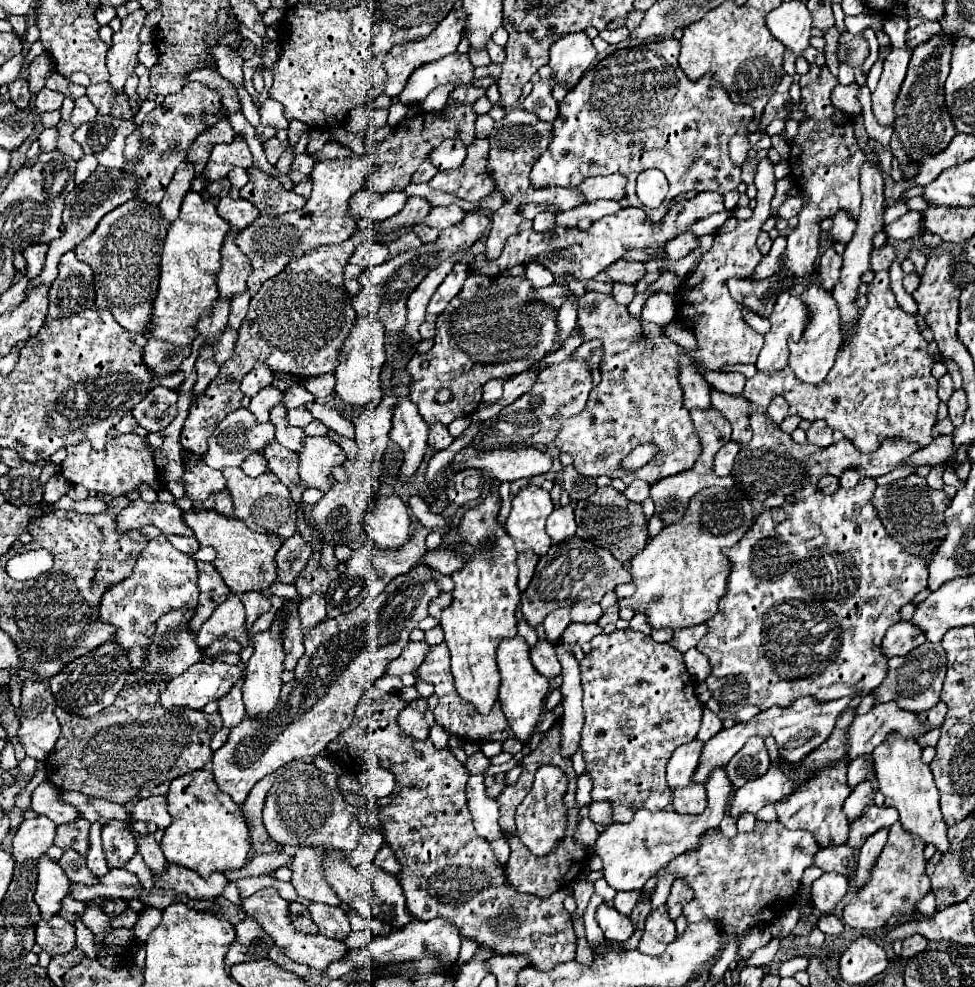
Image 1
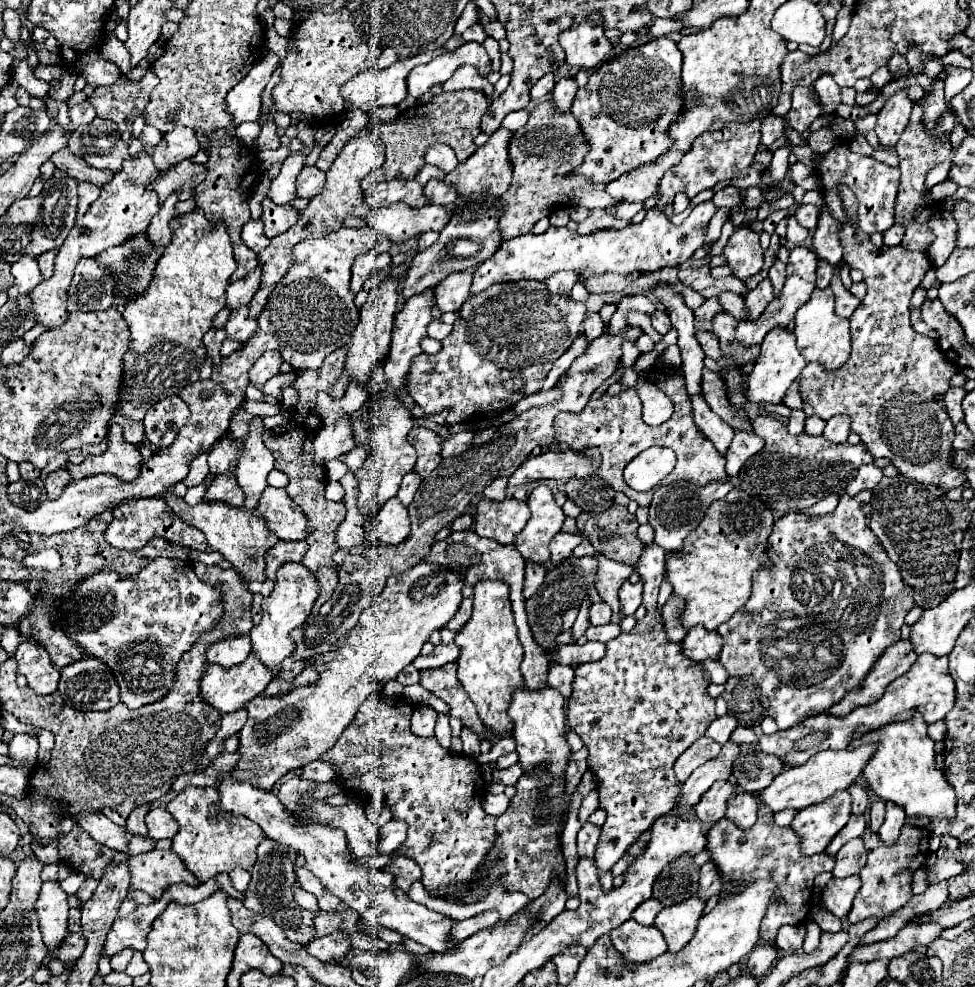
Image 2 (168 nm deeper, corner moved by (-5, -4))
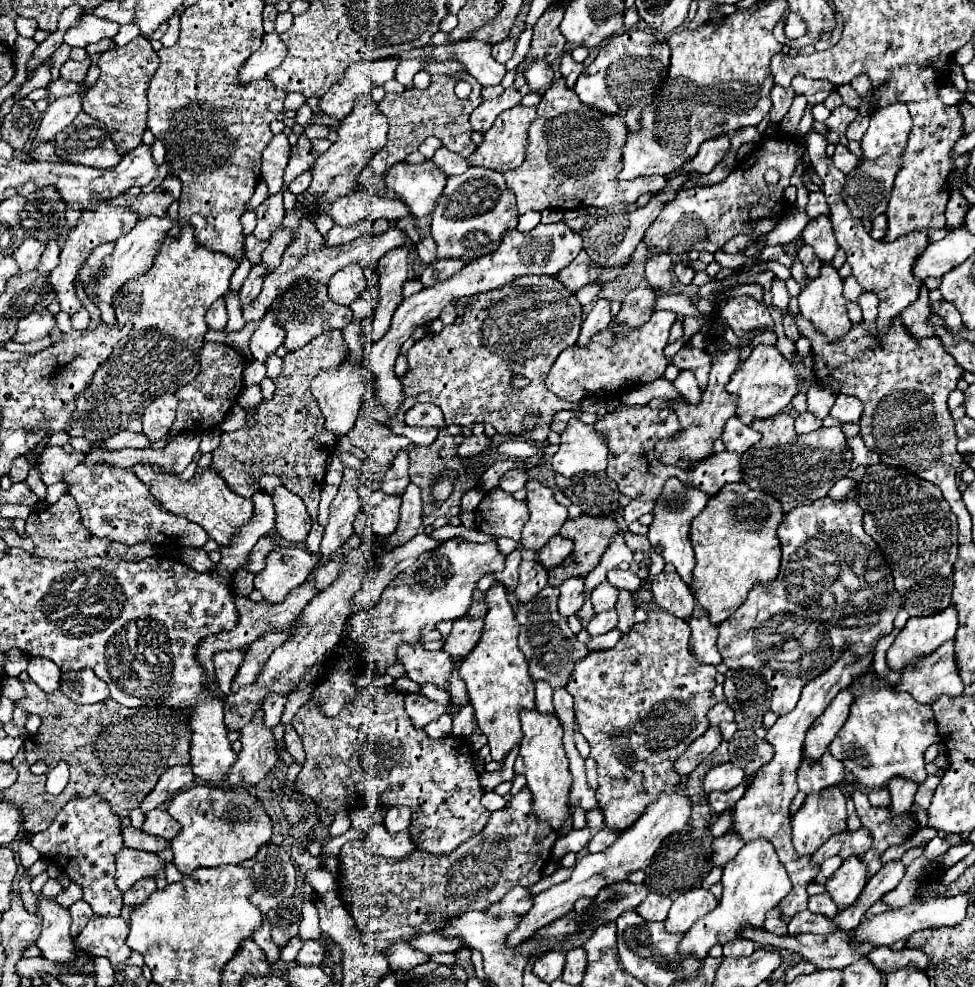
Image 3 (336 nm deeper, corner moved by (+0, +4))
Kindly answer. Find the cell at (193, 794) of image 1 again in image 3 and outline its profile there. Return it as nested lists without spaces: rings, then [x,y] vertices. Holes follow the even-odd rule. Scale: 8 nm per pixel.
[[[207,784],[193,786],[173,796],[167,812],[181,824],[181,832],[171,840],[171,848],[175,856],[173,864],[185,876],[189,876],[195,868],[215,868],[221,864],[239,864],[249,860],[257,854],[257,848],[271,838],[271,820],[265,814],[263,804],[259,800],[251,800],[251,796],[243,796],[243,792],[239,792],[239,796],[231,796],[231,792],[219,792]]]

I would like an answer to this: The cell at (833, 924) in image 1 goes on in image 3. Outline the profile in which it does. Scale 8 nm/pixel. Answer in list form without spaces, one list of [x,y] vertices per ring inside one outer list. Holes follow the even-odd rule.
[[[823,892],[819,896],[811,896],[809,898],[809,910],[815,914],[823,914],[827,918],[833,918],[837,914],[837,906],[833,904],[833,900],[829,900],[827,892]]]

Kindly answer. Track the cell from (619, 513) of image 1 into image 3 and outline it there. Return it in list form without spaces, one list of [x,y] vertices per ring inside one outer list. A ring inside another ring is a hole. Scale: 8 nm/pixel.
[[[615,514],[609,516],[579,516],[575,520],[567,520],[561,528],[561,536],[571,538],[575,542],[573,556],[579,562],[581,572],[565,572],[565,564],[549,570],[549,582],[551,586],[559,586],[563,580],[571,576],[585,576],[595,568],[595,564],[601,560],[603,552],[609,548],[611,540],[619,532],[619,522]]]

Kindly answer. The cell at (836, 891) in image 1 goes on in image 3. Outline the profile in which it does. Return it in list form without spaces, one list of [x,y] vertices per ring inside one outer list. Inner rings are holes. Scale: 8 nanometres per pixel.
[[[857,856],[847,858],[835,874],[831,874],[825,882],[825,890],[831,900],[839,906],[839,910],[851,906],[867,884],[867,876],[863,872],[863,862]]]

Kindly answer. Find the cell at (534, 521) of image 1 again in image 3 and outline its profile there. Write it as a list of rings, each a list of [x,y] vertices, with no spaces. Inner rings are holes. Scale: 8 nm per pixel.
[[[529,480],[527,488],[527,506],[529,522],[523,526],[521,546],[527,550],[541,550],[551,536],[559,532],[567,520],[567,508],[553,498],[553,490],[543,486],[537,480]]]

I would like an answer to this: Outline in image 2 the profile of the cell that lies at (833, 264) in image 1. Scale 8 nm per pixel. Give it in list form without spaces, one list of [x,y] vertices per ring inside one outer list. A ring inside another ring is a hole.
[[[824,260],[818,262],[818,270],[816,270],[816,284],[818,284],[818,288],[828,288],[832,276],[834,276],[834,266],[830,266]]]

